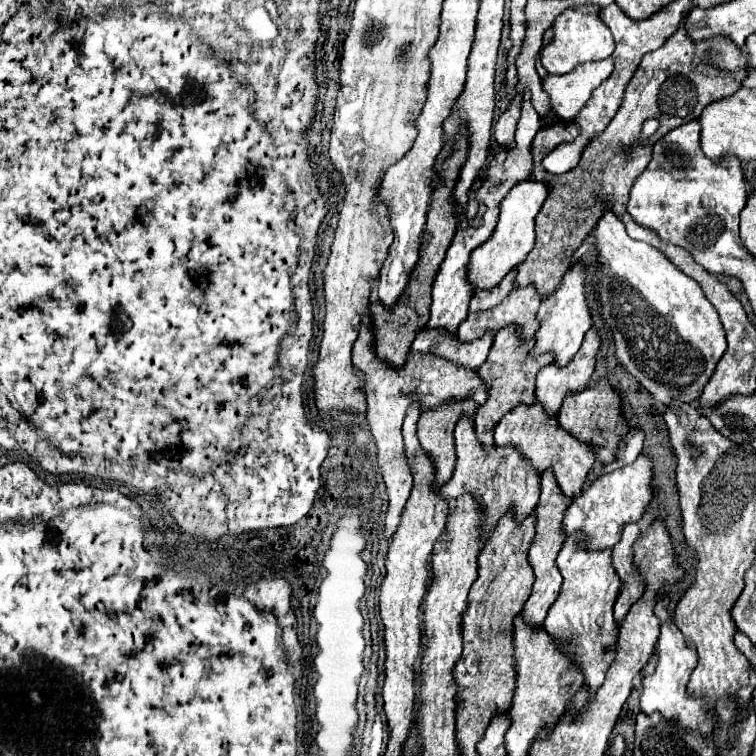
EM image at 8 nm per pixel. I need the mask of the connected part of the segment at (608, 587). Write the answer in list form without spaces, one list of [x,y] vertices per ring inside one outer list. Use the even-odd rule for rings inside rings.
[[[564,544],[556,558],[556,566],[564,582],[542,626],[554,646],[560,652],[570,654],[574,666],[584,676],[584,686],[588,688],[592,700],[596,688],[604,682],[604,672],[614,660],[612,646],[616,644],[616,622],[612,616],[612,606],[620,588],[620,580],[612,568],[610,550],[584,552],[582,548],[572,548],[572,544]]]

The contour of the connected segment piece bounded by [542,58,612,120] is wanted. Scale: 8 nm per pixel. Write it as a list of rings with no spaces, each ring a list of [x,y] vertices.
[[[612,58],[596,64],[578,64],[572,72],[562,76],[548,76],[542,88],[550,96],[552,110],[562,120],[574,120],[592,96],[592,90],[612,72]]]

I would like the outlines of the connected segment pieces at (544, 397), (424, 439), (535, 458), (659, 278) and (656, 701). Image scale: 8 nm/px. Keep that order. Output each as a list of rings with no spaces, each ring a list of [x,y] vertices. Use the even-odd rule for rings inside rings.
[[[590,330],[584,336],[584,342],[582,342],[578,354],[570,360],[568,366],[564,366],[564,368],[546,366],[538,372],[536,402],[542,404],[542,408],[548,416],[556,416],[556,412],[560,410],[566,396],[572,396],[572,394],[578,394],[584,390],[584,386],[588,384],[588,380],[594,372],[598,348],[600,348],[600,338],[594,330]]]
[[[466,402],[444,404],[436,412],[424,412],[418,420],[418,440],[424,454],[434,464],[434,488],[440,488],[454,470],[454,426],[464,414],[472,414],[476,408]]]
[[[540,404],[532,406],[520,406],[508,412],[496,426],[494,430],[494,444],[504,448],[504,446],[514,446],[522,458],[538,472],[542,474],[546,468],[554,472],[554,478],[562,490],[562,494],[570,500],[580,496],[584,478],[588,470],[592,468],[592,452],[580,444],[580,440],[572,440],[566,432],[560,432],[556,428],[556,418],[554,420],[544,420],[544,412],[540,412]]]
[[[604,202],[602,216],[592,230],[592,236],[598,258],[602,260],[596,294],[602,304],[602,320],[614,338],[616,358],[662,404],[668,404],[670,398],[694,402],[700,396],[708,376],[712,376],[718,360],[722,358],[722,352],[726,350],[724,328],[720,328],[716,310],[702,294],[700,284],[680,272],[680,268],[676,268],[662,252],[644,242],[636,242],[626,234],[626,228],[614,214],[612,204]]]
[[[658,594],[656,596],[656,616],[660,620],[660,638],[654,646],[654,656],[656,656],[656,670],[652,674],[642,676],[642,696],[640,696],[640,706],[644,712],[656,712],[660,710],[662,716],[666,716],[668,720],[672,720],[674,724],[678,724],[680,728],[698,728],[704,736],[710,734],[712,730],[712,722],[708,720],[708,712],[704,708],[702,700],[690,698],[686,694],[686,682],[688,676],[692,672],[692,668],[696,666],[696,650],[690,646],[686,646],[686,640],[682,636],[682,632],[676,628],[676,624],[672,622],[672,612],[666,608],[664,598]]]

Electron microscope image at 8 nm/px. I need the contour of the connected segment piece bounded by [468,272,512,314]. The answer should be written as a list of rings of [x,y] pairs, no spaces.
[[[512,272],[508,276],[504,276],[504,280],[492,288],[490,292],[478,292],[472,296],[470,304],[468,304],[468,312],[476,314],[476,312],[486,312],[486,310],[492,310],[496,308],[512,290]]]

